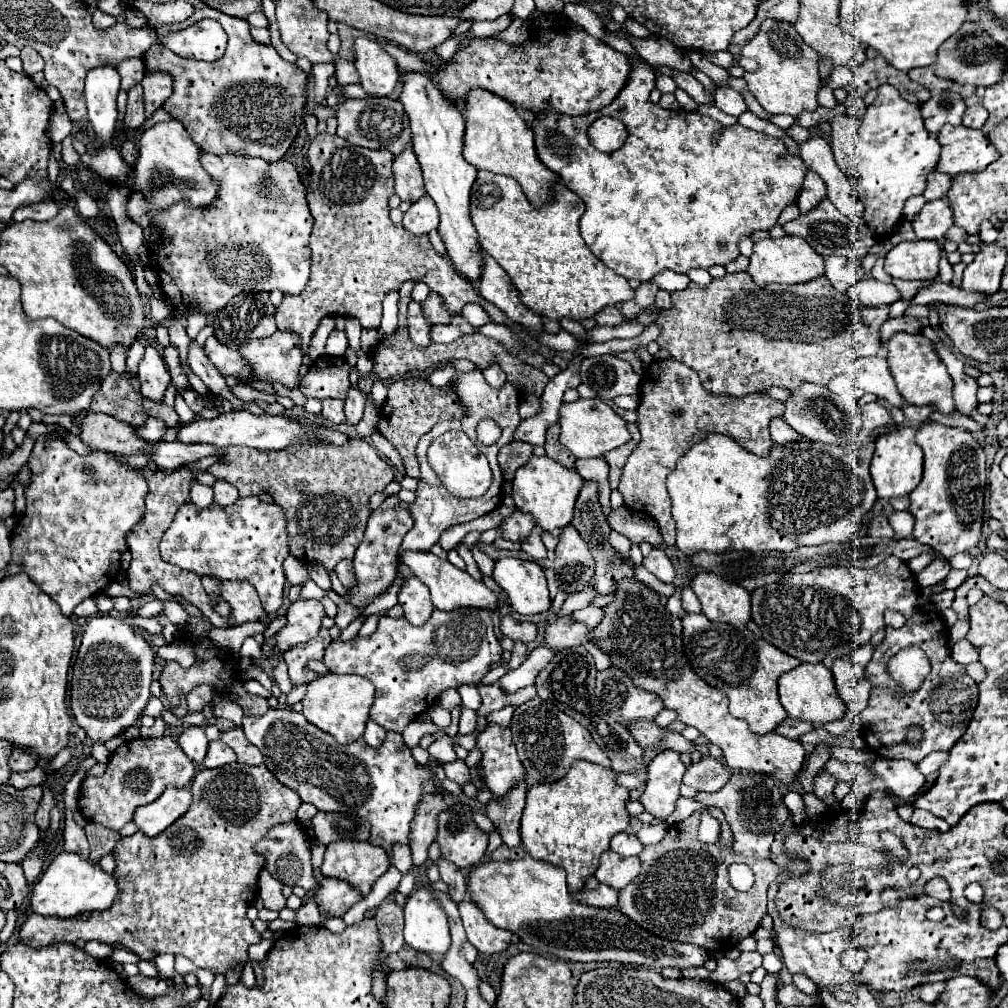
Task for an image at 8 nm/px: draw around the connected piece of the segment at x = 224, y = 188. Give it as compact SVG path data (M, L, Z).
M206 152L202 154L200 162L202 162L204 170L220 184L220 196L218 196L218 200L214 200L214 204L210 208L196 210L196 208L188 206L186 200L182 200L182 204L174 204L172 208L168 208L164 212L148 214L146 212L148 200L144 196L140 196L138 192L132 192L132 196L128 200L128 216L142 228L146 228L146 224L150 224L150 222L156 222L158 232L164 238L150 254L150 264L160 276L160 286L162 286L170 306L176 312L182 312L182 318L176 318L174 322L170 322L170 320L164 320L164 322L168 324L170 342L180 350L182 366L186 370L186 376L192 388L202 397L204 406L213 409L215 404L210 391L202 380L192 372L186 360L188 342L190 342L188 334L184 330L188 308L192 304L200 304L206 314L212 314L212 312L218 312L220 308L224 308L234 296L238 296L242 292L252 292L252 290L270 292L270 290L280 288L284 294L300 294L308 282L308 272L310 272L308 238L310 238L314 220L312 220L312 214L310 214L306 198L304 198L306 188L300 180L300 174L296 172L296 168L290 162L286 162L286 160L264 162L262 158L244 158L244 156L232 156L232 154L214 156L214 154L206 154Z

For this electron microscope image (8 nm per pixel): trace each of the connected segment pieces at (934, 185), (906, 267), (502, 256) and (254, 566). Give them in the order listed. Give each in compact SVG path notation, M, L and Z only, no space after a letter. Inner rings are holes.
M930 172L930 176L926 178L926 190L924 190L924 198L926 200L936 200L936 198L942 198L948 190L950 190L950 182L952 178L942 174L942 172Z
M938 240L900 242L888 252L884 270L892 278L932 282L938 276L940 254L942 254L942 242Z
M478 172L472 186L470 218L478 230L480 246L506 270L516 286L522 304L548 320L584 320L606 306L634 298L624 276L606 268L584 244L578 222L584 202L564 184L554 188L554 202L536 210L524 196L520 184L508 176Z
M258 496L238 498L238 502L228 508L220 508L214 504L208 510L200 510L192 502L184 504L176 512L176 518L170 524L170 528L164 532L162 542L160 542L160 552L166 562L176 564L184 570L196 572L200 576L216 576L220 580L246 580L246 582L250 582L256 588L256 592L260 594L262 608L266 610L268 616L274 616L278 612L278 608L282 606L284 584L286 584L282 562L290 554L288 536L286 536L286 516L284 516L282 508L262 502L262 500L258 500Z

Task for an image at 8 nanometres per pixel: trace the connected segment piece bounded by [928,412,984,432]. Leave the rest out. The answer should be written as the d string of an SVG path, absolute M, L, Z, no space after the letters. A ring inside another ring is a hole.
M932 412L932 416L928 416L928 420L940 422L940 424L948 424L948 426L956 426L956 428L964 428L966 432L980 432L980 430L984 430L984 426L976 424L970 416L962 416L962 414L944 416L940 412Z

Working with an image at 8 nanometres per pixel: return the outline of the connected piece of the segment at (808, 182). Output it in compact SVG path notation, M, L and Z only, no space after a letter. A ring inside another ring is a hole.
M808 170L806 172L806 178L804 178L802 192L800 192L798 202L796 202L798 208L800 208L800 212L806 214L806 212L814 210L824 198L826 198L826 186L824 186L822 178L816 172Z

